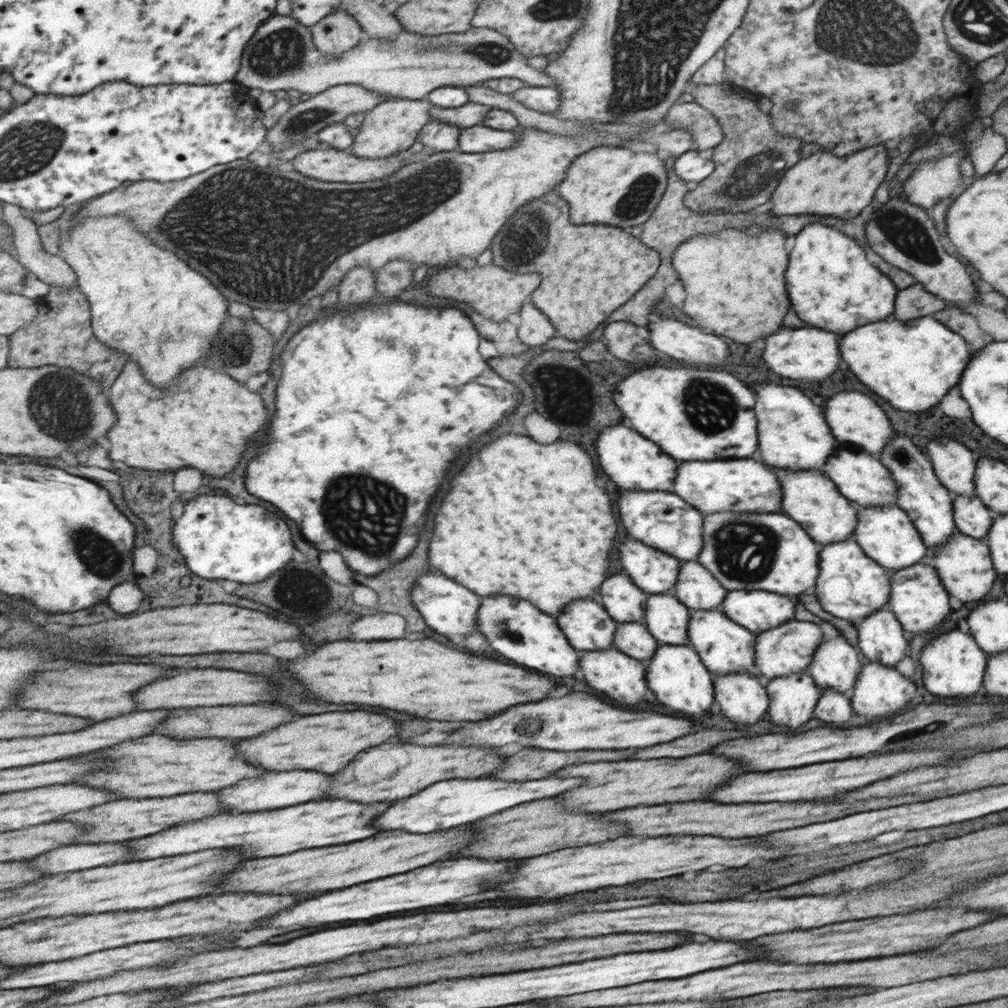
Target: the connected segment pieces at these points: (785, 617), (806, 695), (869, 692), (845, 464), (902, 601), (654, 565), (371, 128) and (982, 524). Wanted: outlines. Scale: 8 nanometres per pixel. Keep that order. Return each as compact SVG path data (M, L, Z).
M764 589L728 590L720 611L757 636L794 618L790 599Z
M806 671L772 678L767 686L771 693L769 716L776 726L788 726L794 732L812 718L821 699L814 681Z
M866 660L860 671L854 691L849 695L853 712L866 718L870 724L888 719L902 712L902 708L916 696L916 685L896 671L895 667L880 664L876 660Z
M844 446L844 450L838 448L834 454L831 454L831 459L827 461L822 472L826 477L834 481L844 498L847 498L857 507L897 505L899 490L896 488L895 478L892 477L887 466L871 453L846 446Z
M924 561L902 571L891 572L891 596L887 607L897 616L907 635L920 632L937 632L950 614L950 598L939 572Z
M639 540L620 546L623 573L647 594L674 593L682 561Z
M392 98L376 104L365 114L359 132L353 137L350 151L360 158L386 158L407 150L418 140L422 128L431 122L431 101Z
M954 496L955 525L960 533L980 539L987 538L992 524L999 515L979 497Z

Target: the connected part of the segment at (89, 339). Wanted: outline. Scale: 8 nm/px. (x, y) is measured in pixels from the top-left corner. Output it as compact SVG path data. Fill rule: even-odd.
M54 285L51 293L41 299L39 317L11 336L12 368L40 368L46 365L72 367L75 371L95 377L106 388L123 374L130 358L96 336L92 324L92 308L89 296L80 287Z

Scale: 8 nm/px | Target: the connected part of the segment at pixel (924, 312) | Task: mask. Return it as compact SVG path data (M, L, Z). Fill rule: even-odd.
M914 283L912 286L900 290L895 299L893 317L900 321L914 320L928 316L942 310L947 303L940 297L928 292L923 284Z

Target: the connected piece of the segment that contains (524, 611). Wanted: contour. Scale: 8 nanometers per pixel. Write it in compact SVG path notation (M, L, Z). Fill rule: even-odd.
M482 596L481 600L478 630L486 636L486 640L498 654L538 672L546 672L552 676L574 676L578 664L581 663L581 654L568 644L569 640L564 638L564 632L555 617L540 612L528 600L516 600L510 596L498 598Z

